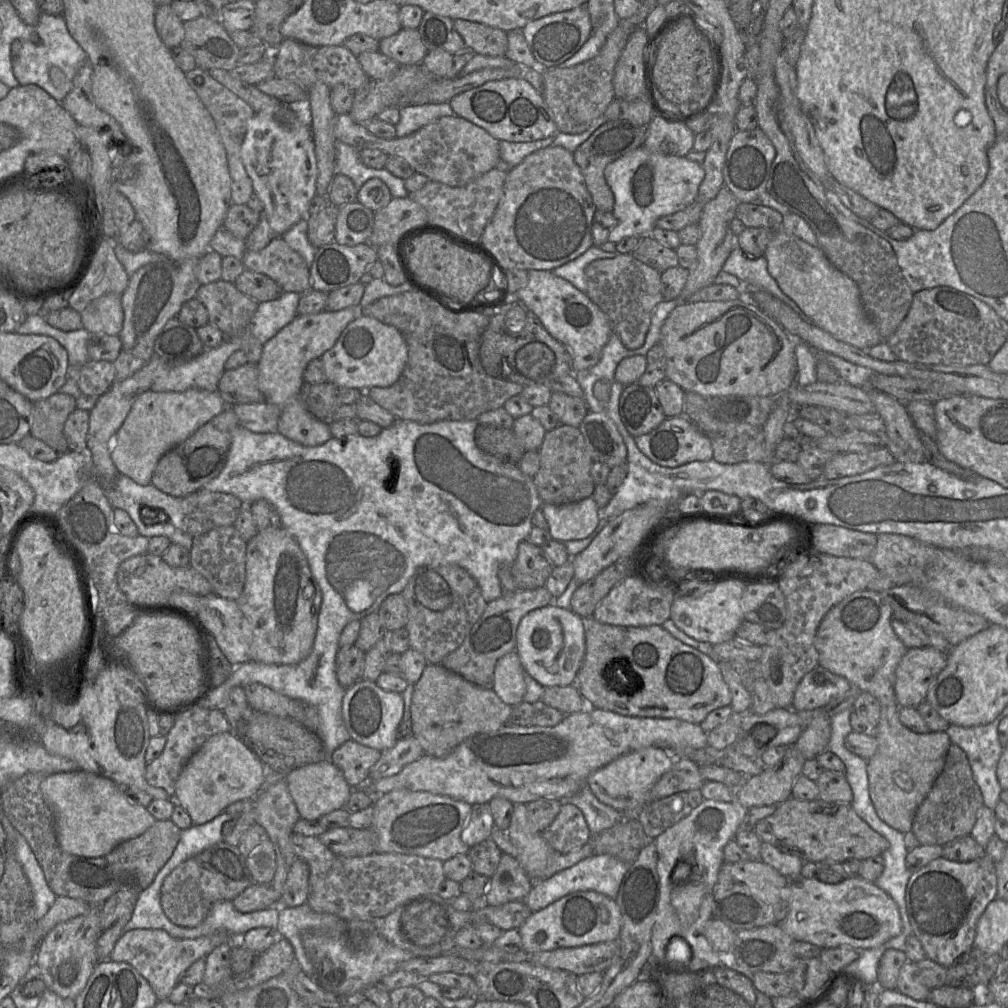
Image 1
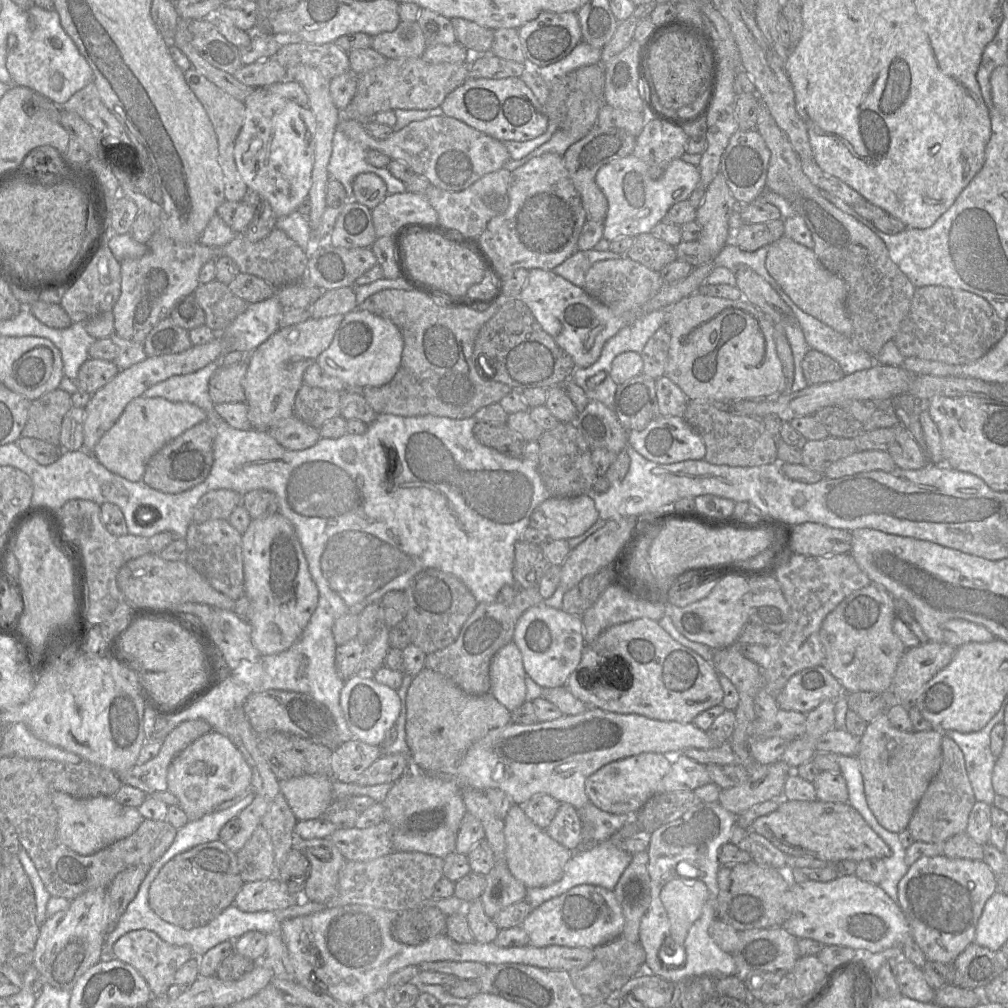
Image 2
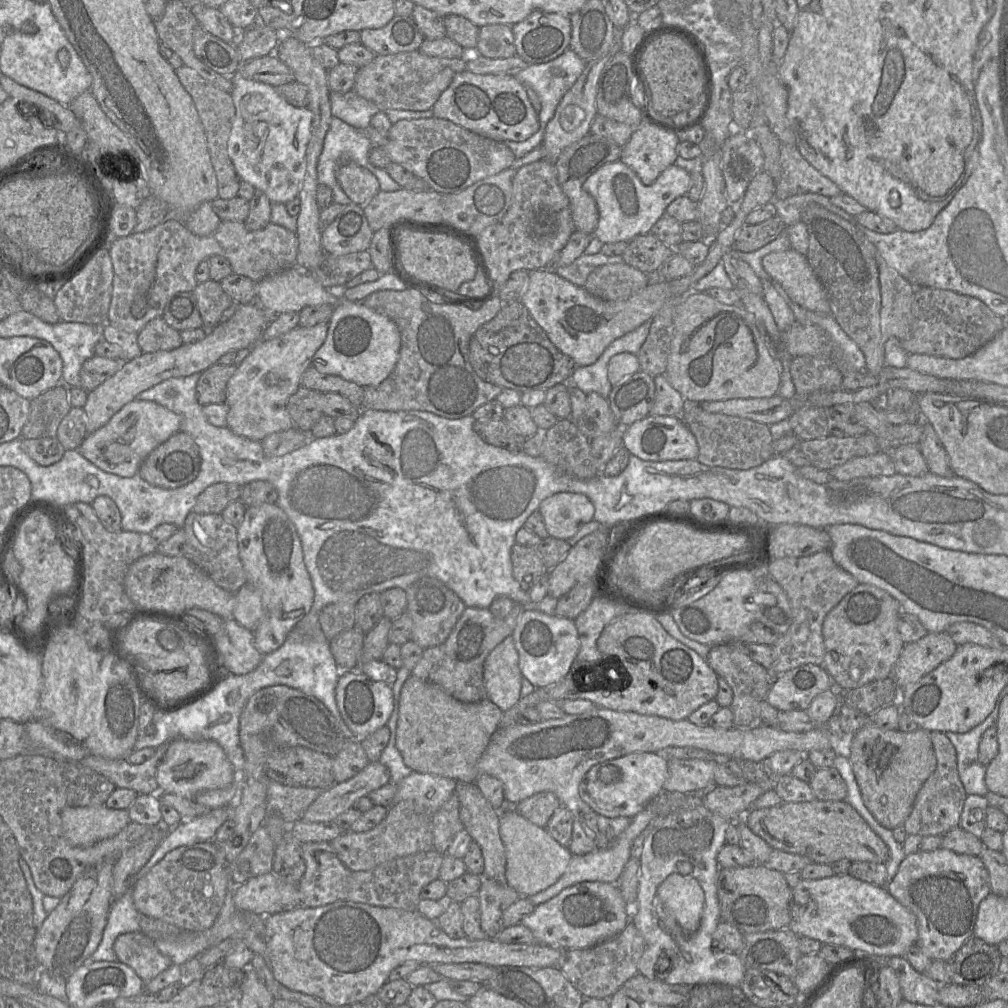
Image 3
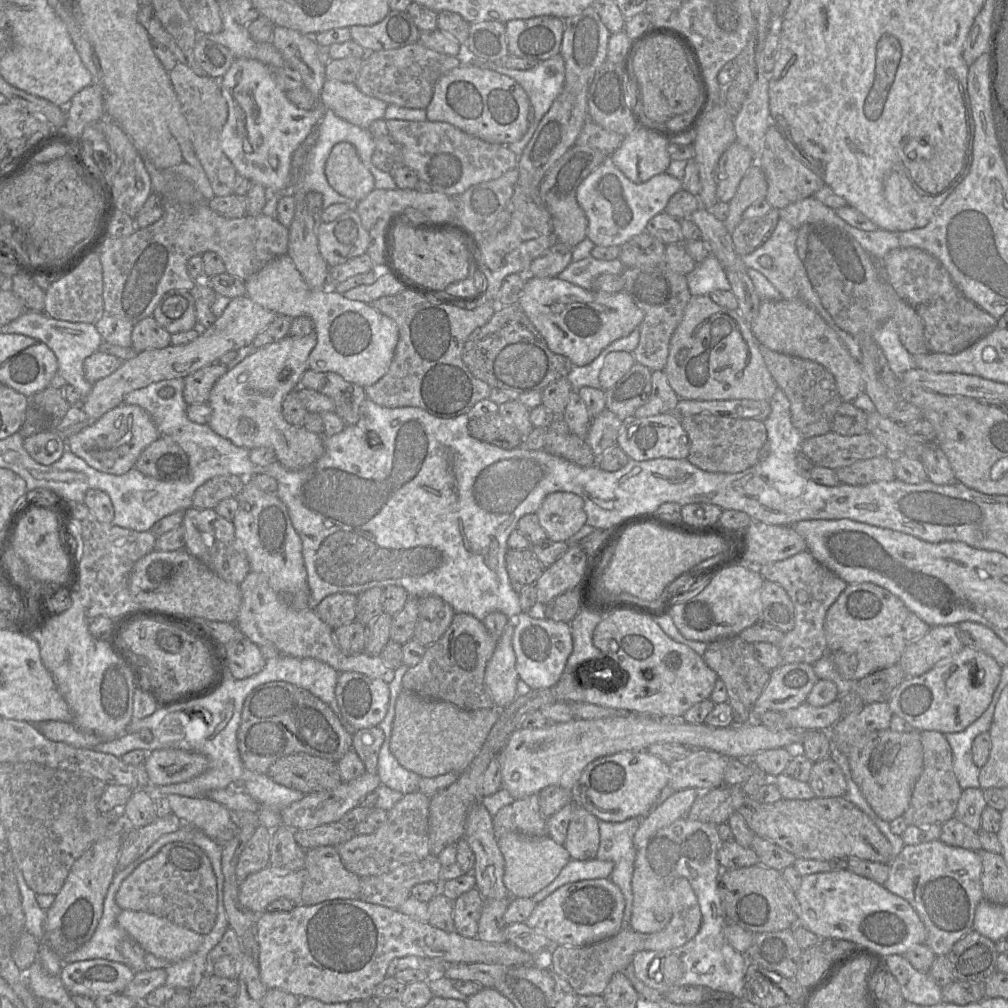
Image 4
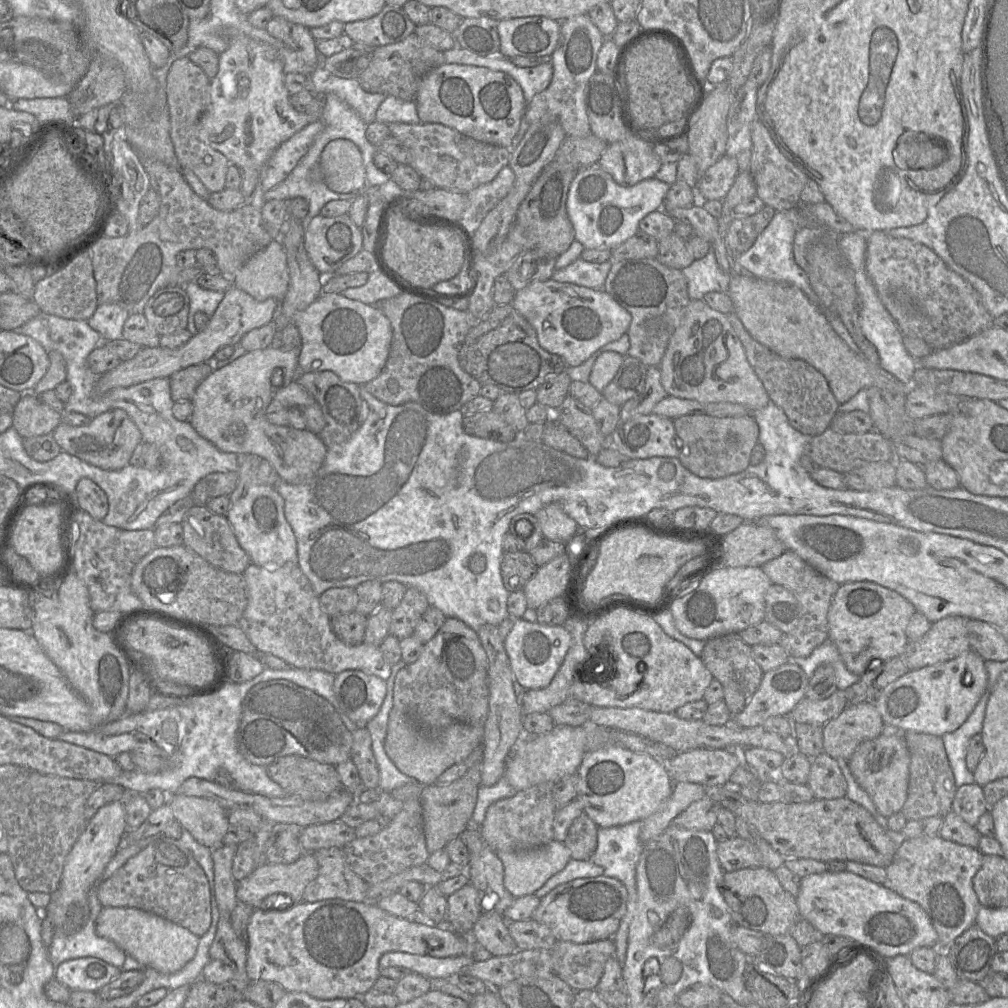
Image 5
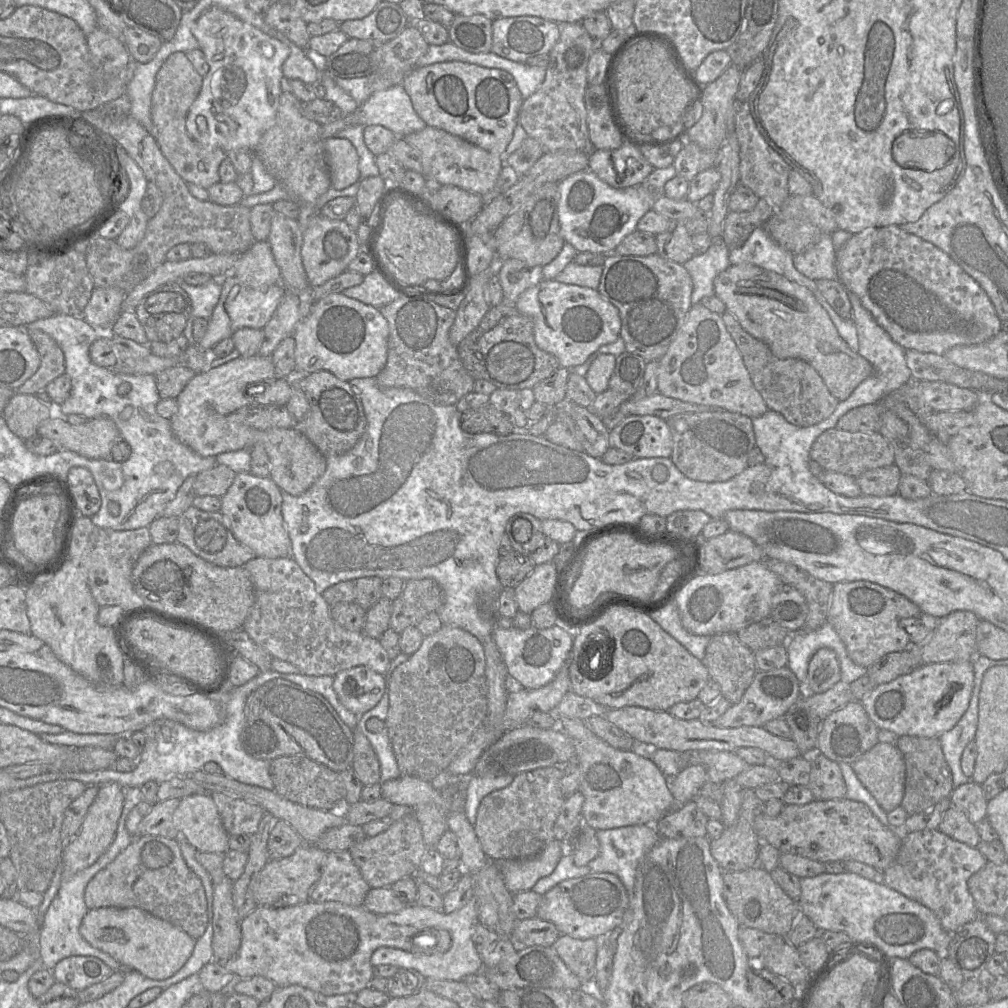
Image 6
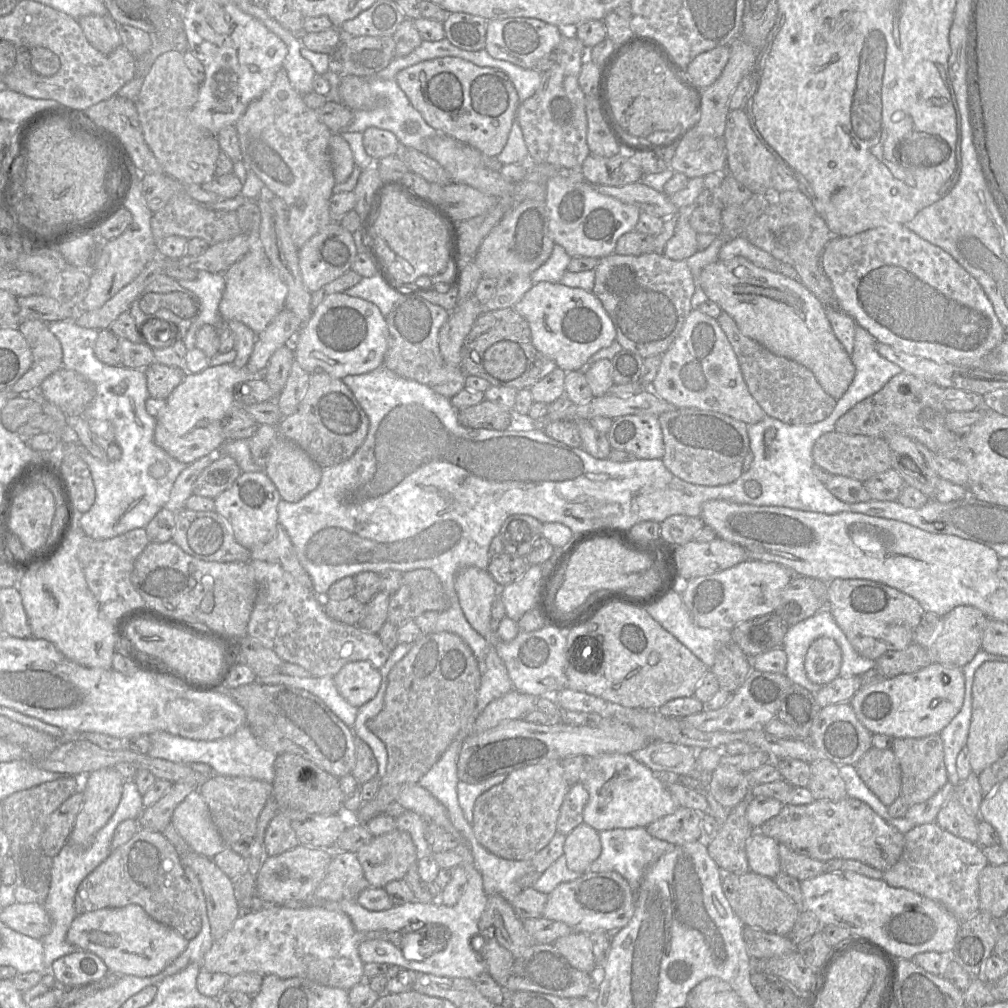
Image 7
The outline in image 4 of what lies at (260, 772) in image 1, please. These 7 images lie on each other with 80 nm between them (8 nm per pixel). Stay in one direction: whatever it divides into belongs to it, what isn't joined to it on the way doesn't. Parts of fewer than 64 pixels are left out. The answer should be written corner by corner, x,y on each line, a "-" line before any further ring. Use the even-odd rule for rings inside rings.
168,748
151,751
143,765
150,783
163,786
199,776
208,768
208,760
198,753

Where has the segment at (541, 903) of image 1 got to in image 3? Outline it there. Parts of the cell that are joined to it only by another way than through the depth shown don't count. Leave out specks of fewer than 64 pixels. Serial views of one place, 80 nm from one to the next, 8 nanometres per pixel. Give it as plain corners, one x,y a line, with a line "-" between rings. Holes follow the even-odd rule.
650,803
637,815
635,815
629,826
618,836
616,841
607,849
597,849
584,855
572,855
572,858
564,872
557,882
534,894
527,897
535,906
544,903
558,895
564,888
570,887
580,882
600,881
616,884
624,866
632,857
632,845
634,840
648,827
655,819
654,807

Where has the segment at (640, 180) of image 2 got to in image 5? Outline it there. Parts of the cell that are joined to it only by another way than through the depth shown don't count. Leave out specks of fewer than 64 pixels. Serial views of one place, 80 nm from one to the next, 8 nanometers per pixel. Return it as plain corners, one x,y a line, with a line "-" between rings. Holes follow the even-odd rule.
597,163
582,168
571,182
566,202
575,240
585,249
615,249
639,231
639,222
645,216
663,210
669,188
669,184
655,177
634,186
620,186

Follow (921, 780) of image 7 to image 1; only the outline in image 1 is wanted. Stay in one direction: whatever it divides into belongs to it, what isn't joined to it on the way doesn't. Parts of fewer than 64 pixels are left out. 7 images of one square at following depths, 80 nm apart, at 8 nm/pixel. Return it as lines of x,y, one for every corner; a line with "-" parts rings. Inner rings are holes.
952,743
942,773
917,808
911,831
921,845
944,846
956,838
971,834
982,807
984,807
983,796
973,778
968,757
958,745

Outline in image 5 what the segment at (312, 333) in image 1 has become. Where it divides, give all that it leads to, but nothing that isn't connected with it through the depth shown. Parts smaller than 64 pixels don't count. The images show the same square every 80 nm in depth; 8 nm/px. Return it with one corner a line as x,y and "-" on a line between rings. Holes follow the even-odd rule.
273,345
247,352
228,365
213,370
196,389
191,400
193,413
189,421
200,436
213,443
219,450
237,455
257,455
273,466
281,480
292,485
301,484
313,477
322,466
327,453
327,447
317,434
289,425
277,426
266,418
266,410
275,393
297,380
299,354
300,347
284,351
277,345

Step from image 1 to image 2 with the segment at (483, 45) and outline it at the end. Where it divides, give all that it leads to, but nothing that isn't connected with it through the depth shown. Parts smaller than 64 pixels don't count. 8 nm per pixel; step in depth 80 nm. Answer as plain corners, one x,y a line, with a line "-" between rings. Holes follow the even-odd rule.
451,18
457,42
471,52
471,55
490,53
494,40
494,30
482,27
464,18

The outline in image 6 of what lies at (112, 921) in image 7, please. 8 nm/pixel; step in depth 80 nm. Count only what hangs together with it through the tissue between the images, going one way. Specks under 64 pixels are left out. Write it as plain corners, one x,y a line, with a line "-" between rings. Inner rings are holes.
137,907
88,910
79,931
93,947
111,955
120,964
155,980
167,979
179,971
190,958
196,943
182,929

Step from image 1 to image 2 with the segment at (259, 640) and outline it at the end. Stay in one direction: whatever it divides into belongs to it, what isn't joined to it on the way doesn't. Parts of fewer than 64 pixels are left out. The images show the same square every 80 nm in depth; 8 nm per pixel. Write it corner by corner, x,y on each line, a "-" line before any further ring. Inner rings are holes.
279,512
274,513
264,519
252,519
245,533
241,535
242,555
243,555
243,571
244,571
244,595
248,598
249,607
246,613
246,620
251,625
251,640
254,647
261,656
278,654
290,648
301,636
307,626
311,615
315,611
318,604
319,592
317,586
309,572
308,564
297,538
293,525

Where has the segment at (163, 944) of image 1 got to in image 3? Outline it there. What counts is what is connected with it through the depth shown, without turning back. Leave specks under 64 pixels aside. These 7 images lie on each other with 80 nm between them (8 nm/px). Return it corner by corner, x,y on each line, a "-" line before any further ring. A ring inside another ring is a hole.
140,931
120,935
114,942
114,951
118,961
131,967
145,984
173,965
171,959
159,951
155,941

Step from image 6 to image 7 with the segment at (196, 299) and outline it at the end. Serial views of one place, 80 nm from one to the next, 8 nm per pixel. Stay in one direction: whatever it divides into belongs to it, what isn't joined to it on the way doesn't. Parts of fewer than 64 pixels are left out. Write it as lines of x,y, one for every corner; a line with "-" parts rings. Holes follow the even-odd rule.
198,270
193,280
176,280
180,286
193,292
200,301
201,312
198,318
189,327
183,342
186,349
195,347
196,333
204,325
210,324
219,331
223,328
219,314
219,304
225,290
225,278
221,273
211,273

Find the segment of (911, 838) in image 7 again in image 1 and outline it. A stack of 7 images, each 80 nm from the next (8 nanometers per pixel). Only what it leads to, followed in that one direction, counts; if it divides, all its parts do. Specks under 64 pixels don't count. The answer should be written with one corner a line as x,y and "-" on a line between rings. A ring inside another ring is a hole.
985,856
969,862
956,862
939,857
911,874
905,890
907,916
913,934
921,943
925,955
948,968
963,953
974,947
978,921
988,904
997,898
995,862

